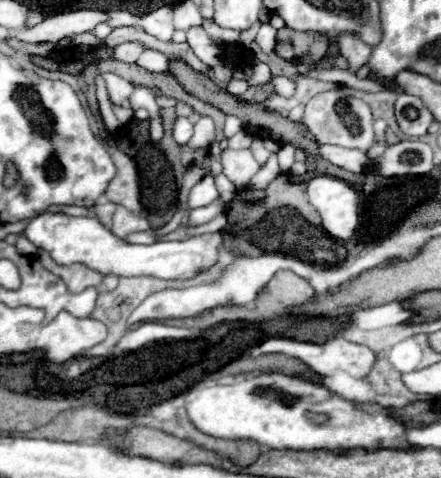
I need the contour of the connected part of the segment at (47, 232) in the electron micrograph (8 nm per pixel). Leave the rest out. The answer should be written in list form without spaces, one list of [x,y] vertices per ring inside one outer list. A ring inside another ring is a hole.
[[[40,214],[32,218],[22,230],[24,238],[36,248],[46,250],[58,264],[86,264],[100,274],[114,276],[156,276],[156,278],[192,278],[200,270],[212,266],[222,248],[222,234],[200,234],[184,242],[154,242],[150,246],[126,244],[104,228],[96,218],[66,216],[66,214]]]

